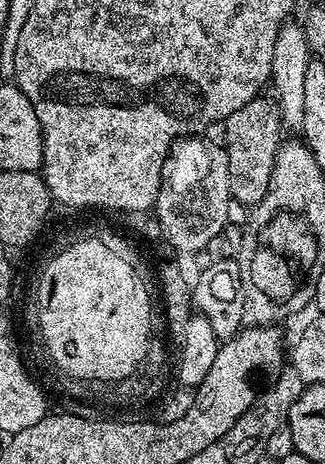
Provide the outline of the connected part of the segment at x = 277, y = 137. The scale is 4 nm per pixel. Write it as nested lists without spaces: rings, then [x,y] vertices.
[[[267,95],[254,97],[241,111],[233,111],[225,122],[227,144],[227,178],[231,199],[254,207],[265,199],[265,191],[269,191],[269,179],[273,175],[273,163],[277,159],[277,151],[285,137],[282,115],[279,112],[278,100],[270,101]]]

